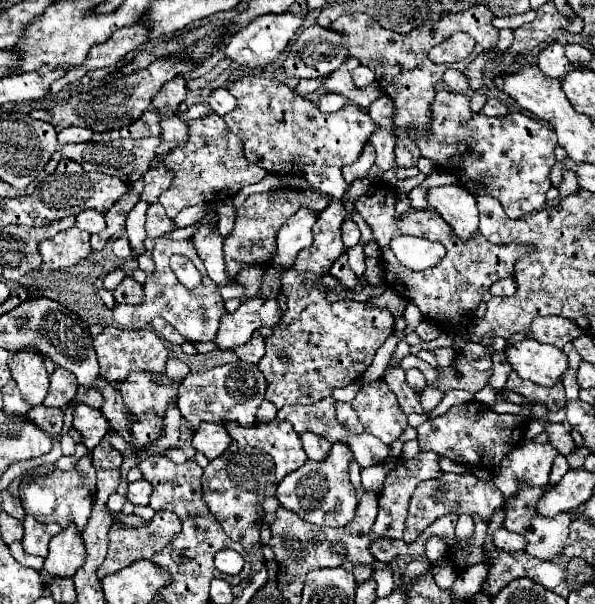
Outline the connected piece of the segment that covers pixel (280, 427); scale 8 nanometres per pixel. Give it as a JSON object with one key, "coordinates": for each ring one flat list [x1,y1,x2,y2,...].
{"coordinates":[[270,421,252,427,226,425,232,445,222,453,222,457,212,459,202,473,202,499,210,513,218,519,224,533,238,541,252,561,252,573,258,573,264,567,260,527,264,523,262,503,266,497,276,493,278,483,298,467,306,463,306,453,298,433,286,421]]}

